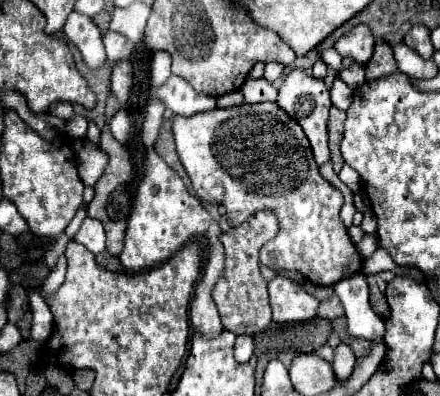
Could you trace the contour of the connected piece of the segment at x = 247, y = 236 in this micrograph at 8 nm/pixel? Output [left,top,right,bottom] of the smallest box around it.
[212,210,278,334]

